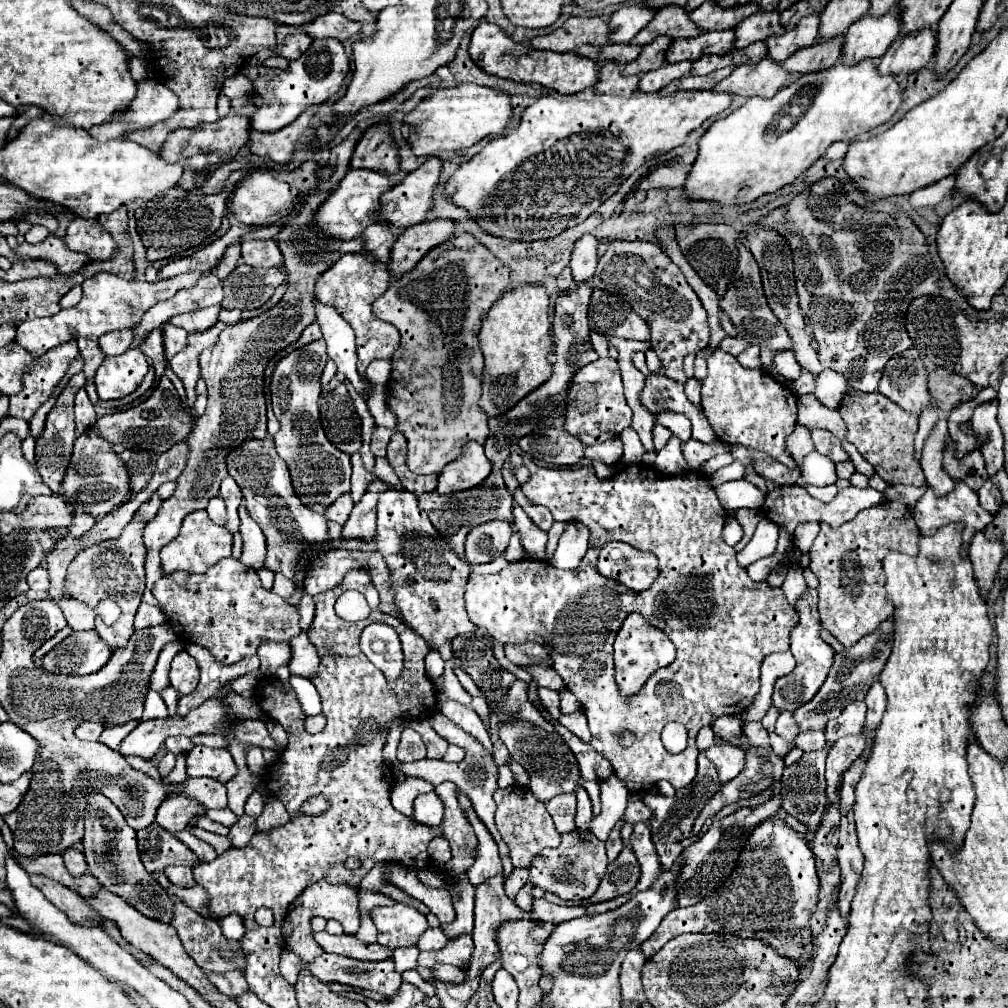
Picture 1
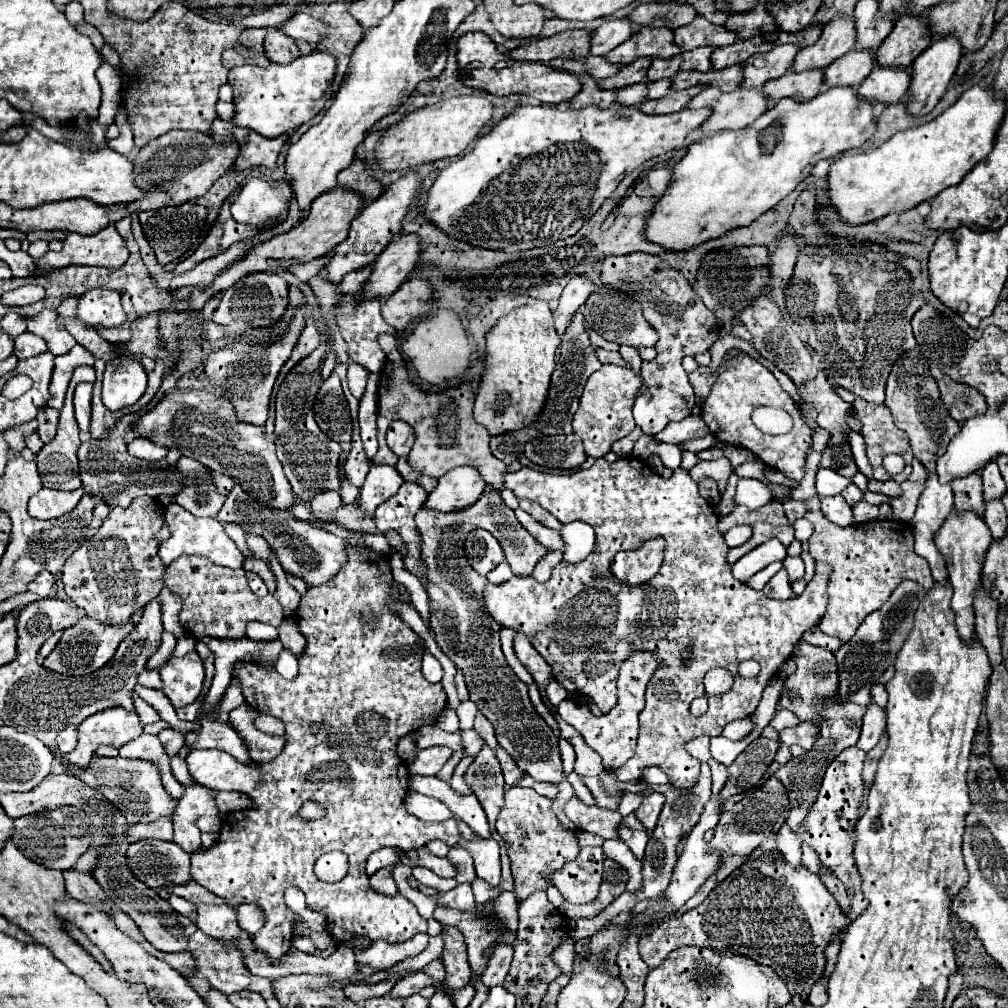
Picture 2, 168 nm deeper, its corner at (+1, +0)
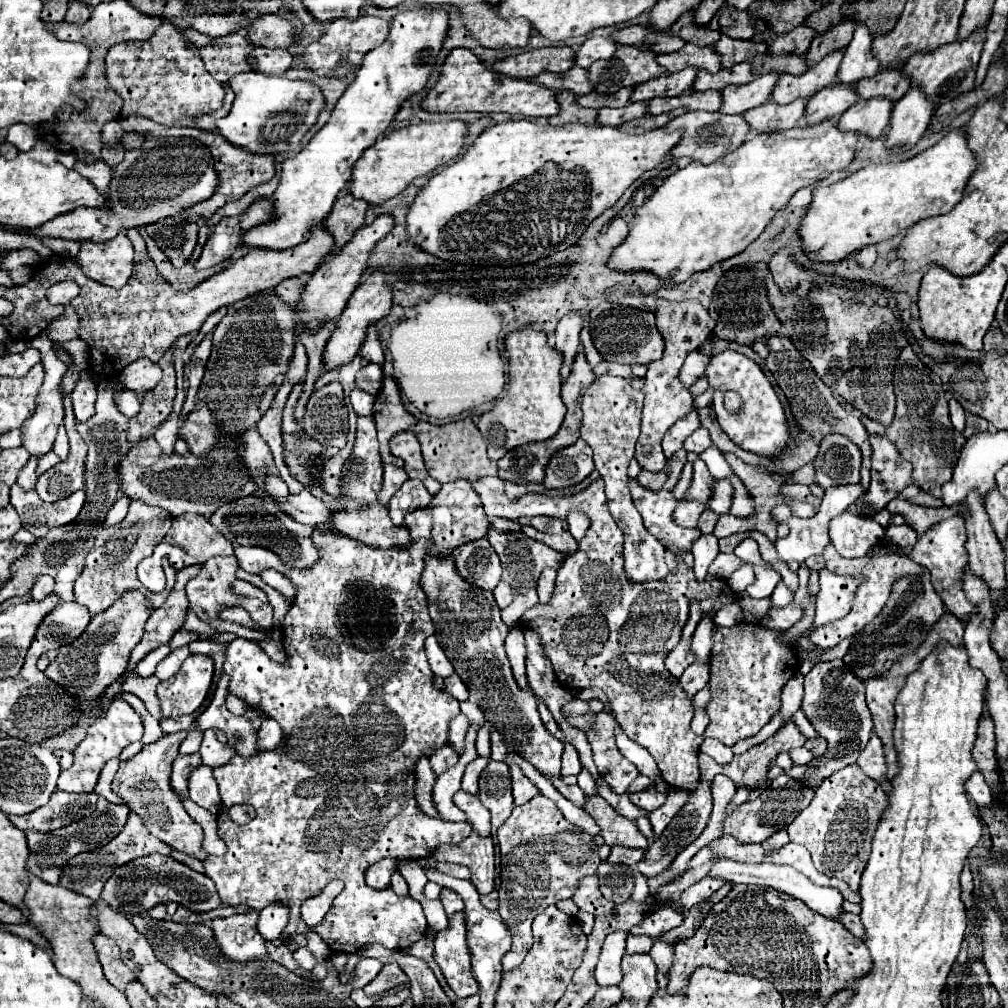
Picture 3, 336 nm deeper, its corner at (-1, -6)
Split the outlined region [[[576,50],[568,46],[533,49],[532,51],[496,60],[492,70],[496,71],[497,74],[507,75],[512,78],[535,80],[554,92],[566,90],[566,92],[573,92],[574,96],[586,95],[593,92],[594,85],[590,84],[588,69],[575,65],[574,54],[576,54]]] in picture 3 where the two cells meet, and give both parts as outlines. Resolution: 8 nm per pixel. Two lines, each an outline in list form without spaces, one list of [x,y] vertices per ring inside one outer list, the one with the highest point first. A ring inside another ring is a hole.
[[[542,47],[496,60],[492,70],[518,79],[532,79],[540,73],[566,73],[575,65],[573,47]]]
[[[576,65],[566,73],[540,73],[534,80],[554,92],[566,90],[573,92],[574,96],[592,93],[594,88],[594,85],[590,84],[588,69]]]

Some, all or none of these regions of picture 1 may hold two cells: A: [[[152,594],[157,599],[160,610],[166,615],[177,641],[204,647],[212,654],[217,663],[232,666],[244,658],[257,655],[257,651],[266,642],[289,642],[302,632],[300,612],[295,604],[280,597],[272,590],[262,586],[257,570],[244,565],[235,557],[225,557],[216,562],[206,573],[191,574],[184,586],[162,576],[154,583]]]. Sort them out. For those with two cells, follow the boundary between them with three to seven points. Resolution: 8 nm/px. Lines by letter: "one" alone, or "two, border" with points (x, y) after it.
A: one

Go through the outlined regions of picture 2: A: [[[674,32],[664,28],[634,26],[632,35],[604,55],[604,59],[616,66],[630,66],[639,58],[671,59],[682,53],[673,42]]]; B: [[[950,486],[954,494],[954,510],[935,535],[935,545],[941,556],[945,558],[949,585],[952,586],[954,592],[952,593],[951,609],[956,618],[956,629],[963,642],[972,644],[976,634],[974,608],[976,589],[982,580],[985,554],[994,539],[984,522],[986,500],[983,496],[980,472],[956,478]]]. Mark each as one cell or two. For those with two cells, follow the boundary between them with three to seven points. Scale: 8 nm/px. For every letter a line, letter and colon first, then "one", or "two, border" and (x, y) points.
A: one
B: two, border (954, 509), (959, 514), (965, 511), (972, 511), (983, 518)

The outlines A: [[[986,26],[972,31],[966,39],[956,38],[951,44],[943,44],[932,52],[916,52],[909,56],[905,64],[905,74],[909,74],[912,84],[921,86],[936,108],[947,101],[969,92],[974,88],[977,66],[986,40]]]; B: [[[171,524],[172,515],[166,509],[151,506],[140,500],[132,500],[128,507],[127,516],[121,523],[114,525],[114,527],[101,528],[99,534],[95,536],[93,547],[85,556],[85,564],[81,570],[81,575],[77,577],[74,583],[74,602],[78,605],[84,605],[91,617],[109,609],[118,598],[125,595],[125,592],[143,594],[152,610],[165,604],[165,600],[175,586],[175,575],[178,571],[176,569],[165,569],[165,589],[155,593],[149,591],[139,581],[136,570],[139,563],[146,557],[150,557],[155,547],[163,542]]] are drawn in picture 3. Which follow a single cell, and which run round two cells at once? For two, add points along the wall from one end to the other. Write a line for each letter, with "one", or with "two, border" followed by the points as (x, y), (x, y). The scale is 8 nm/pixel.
A: one
B: one

